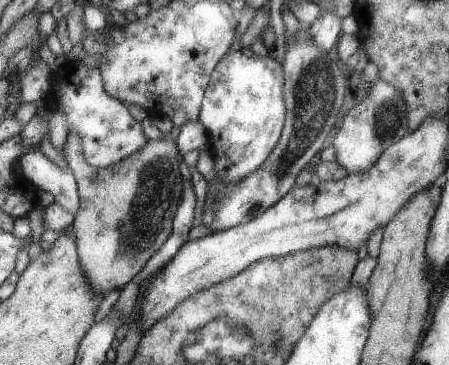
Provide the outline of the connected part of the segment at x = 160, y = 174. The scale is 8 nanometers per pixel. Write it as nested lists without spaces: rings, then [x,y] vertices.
[[[166,135],[166,138],[162,138],[162,140],[152,139],[144,145],[142,150],[138,150],[138,152],[131,154],[130,157],[124,158],[123,161],[116,162],[115,165],[110,165],[108,168],[99,168],[96,170],[96,176],[94,176],[94,184],[92,184],[94,186],[88,186],[88,188],[86,188],[86,170],[74,170],[74,176],[76,176],[78,186],[80,186],[80,198],[79,208],[75,215],[72,228],[76,232],[76,242],[79,247],[79,262],[82,264],[84,274],[87,274],[87,282],[91,283],[92,288],[102,296],[102,298],[100,298],[101,301],[110,292],[118,290],[118,288],[122,289],[123,285],[126,285],[134,277],[138,276],[139,272],[143,269],[143,266],[159,252],[159,249],[162,248],[164,242],[166,242],[167,238],[172,234],[175,214],[178,212],[180,201],[183,200],[183,188],[186,180],[182,180],[182,174],[180,174],[180,168],[178,168],[178,166],[182,164],[179,146],[176,146],[176,142],[168,137],[169,136]]]

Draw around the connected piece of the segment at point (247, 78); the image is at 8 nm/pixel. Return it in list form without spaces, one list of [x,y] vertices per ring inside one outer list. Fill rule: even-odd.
[[[242,51],[227,53],[211,74],[199,121],[206,128],[220,182],[224,186],[238,186],[267,161],[282,138],[287,114],[283,91],[286,75],[283,64],[270,53],[252,58]]]

